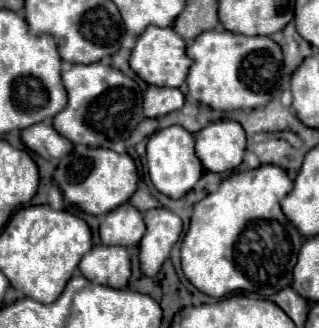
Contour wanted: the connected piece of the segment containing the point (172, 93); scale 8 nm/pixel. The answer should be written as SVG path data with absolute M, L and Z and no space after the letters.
M150 86L144 94L144 116L158 118L166 116L184 106L184 94L178 88Z

